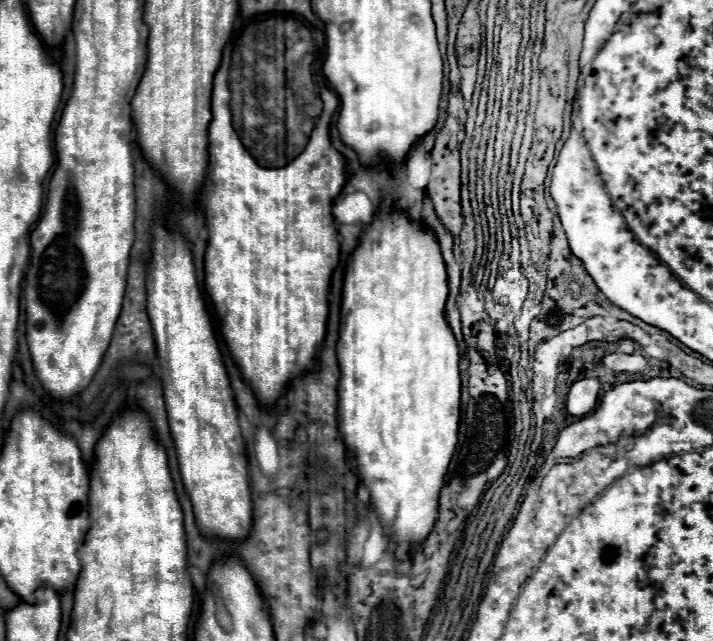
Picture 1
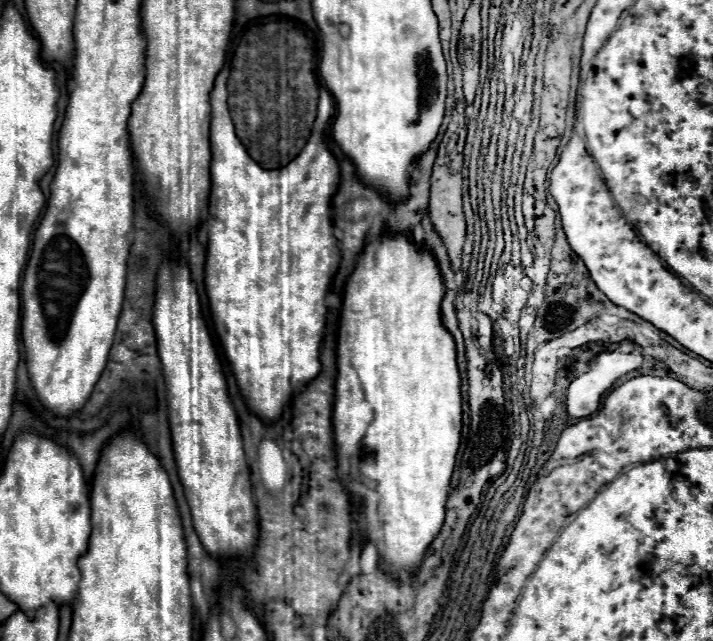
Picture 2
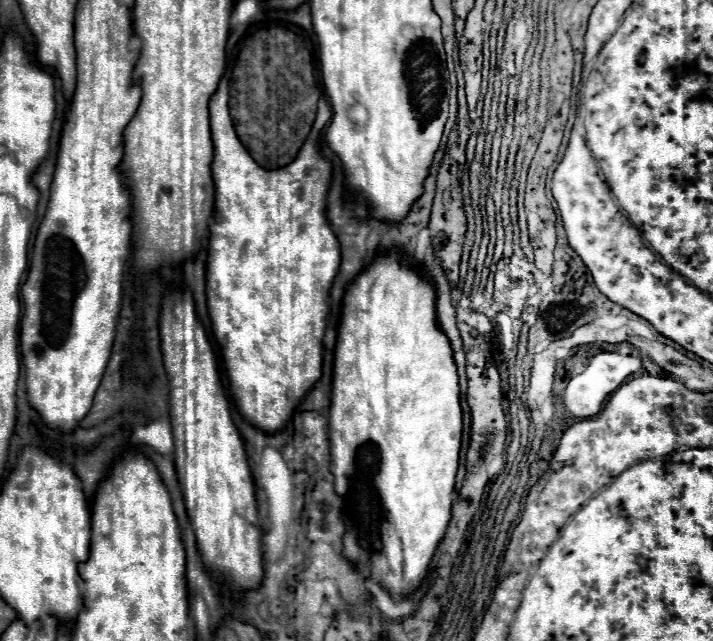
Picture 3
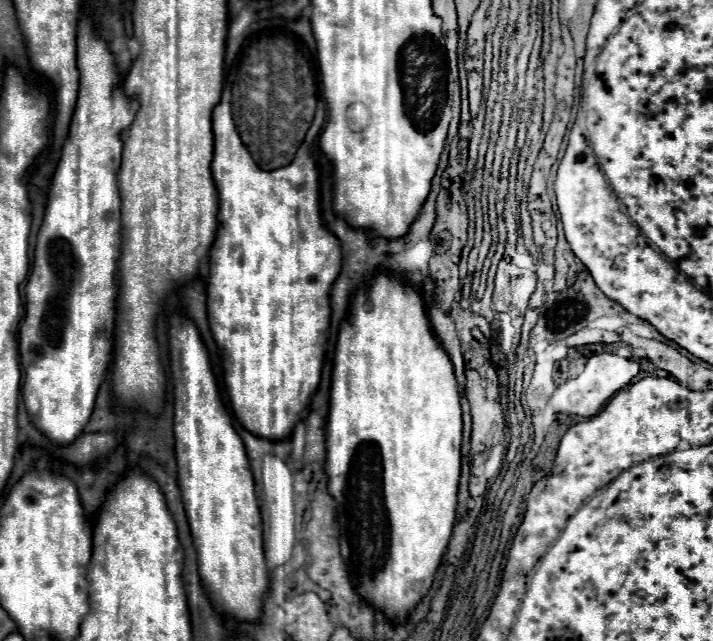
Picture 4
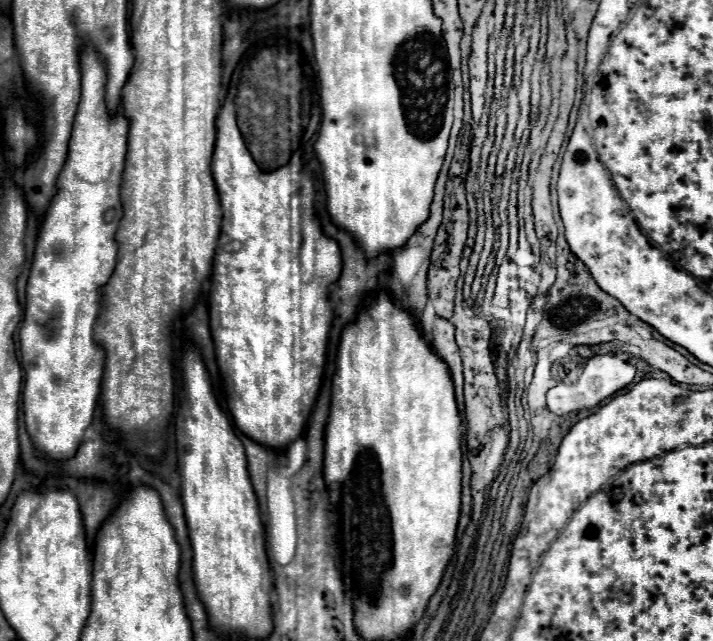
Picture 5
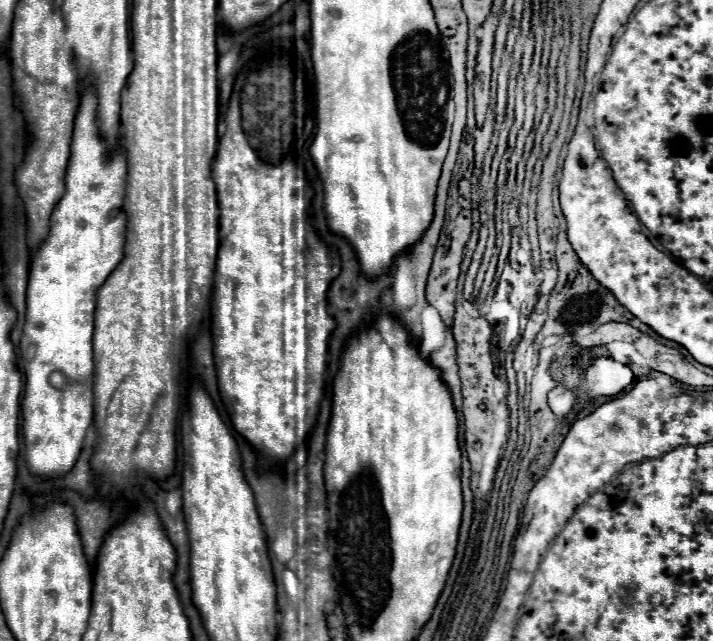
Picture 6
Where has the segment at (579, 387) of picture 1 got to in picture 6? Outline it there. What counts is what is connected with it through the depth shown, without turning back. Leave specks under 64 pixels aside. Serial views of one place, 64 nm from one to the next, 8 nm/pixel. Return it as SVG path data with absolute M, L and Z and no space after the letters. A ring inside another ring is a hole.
M596 358L586 370L586 384L590 396L614 396L632 384L634 374L626 364L612 358ZM554 388L550 394L548 394L548 404L552 408L552 412L556 416L564 416L570 412L570 408L574 406L574 392L566 390L566 388Z

